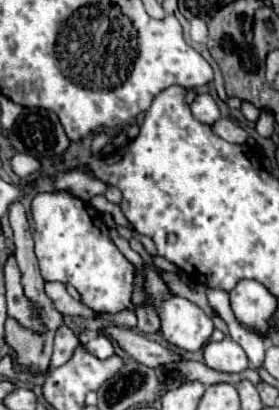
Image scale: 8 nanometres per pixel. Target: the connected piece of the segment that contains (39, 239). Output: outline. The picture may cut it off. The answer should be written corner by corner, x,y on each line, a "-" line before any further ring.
60,190
60,192
40,192
34,196
32,200
32,220
34,220
34,242
36,242
36,256
38,256
38,264
40,264
40,272
42,272
42,278
44,280
58,280
58,282
64,282
64,284
72,284
80,296
82,296
82,302
89,308
96,312
110,313
122,312
122,310
134,310
134,304
132,304
132,292
134,292
134,276
136,276
136,266
132,262
128,262
124,258
124,254
116,248
116,244
110,240
108,236
108,226
104,224
104,218
100,212
96,212
90,204
86,204
84,200
80,200
78,196
74,196
72,192
68,190

